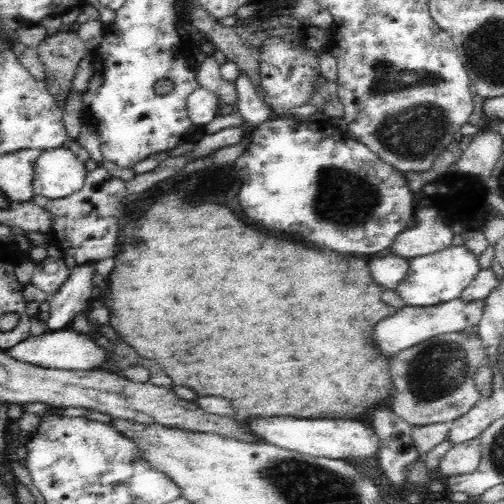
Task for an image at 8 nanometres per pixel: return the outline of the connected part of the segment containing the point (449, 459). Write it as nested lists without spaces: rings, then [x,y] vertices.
[[[479,438],[455,444],[446,452],[436,468],[439,477],[467,475],[474,472],[481,460]]]

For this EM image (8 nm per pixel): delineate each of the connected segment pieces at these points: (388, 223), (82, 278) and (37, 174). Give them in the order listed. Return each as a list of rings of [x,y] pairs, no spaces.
[[[292,116],[271,117],[258,124],[247,137],[250,140],[248,148],[234,162],[242,182],[238,202],[240,208],[244,208],[244,216],[256,220],[260,228],[300,234],[300,240],[308,240],[310,244],[316,244],[316,248],[328,248],[355,257],[375,256],[378,250],[390,247],[402,230],[406,230],[414,202],[409,182],[402,178],[398,169],[394,172],[392,165],[371,152],[366,144],[333,128],[324,118],[304,121]]]
[[[84,263],[71,270],[64,284],[49,296],[50,309],[47,330],[59,331],[72,324],[74,318],[85,310],[94,288],[92,263]]]
[[[68,148],[47,149],[33,169],[34,194],[46,199],[63,199],[80,190],[89,174],[85,163]]]

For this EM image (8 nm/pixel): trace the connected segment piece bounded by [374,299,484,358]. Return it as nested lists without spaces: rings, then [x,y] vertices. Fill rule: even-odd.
[[[454,299],[431,307],[402,307],[392,316],[380,320],[374,330],[374,340],[378,350],[382,350],[388,358],[396,356],[401,350],[417,345],[420,341],[428,340],[436,335],[461,332],[464,328],[477,327],[484,314],[484,299],[464,301]]]

